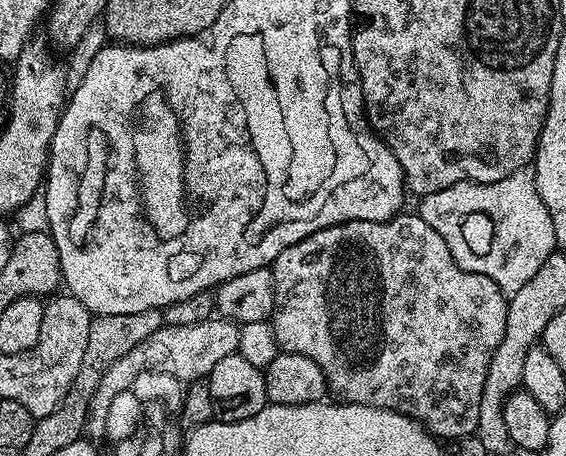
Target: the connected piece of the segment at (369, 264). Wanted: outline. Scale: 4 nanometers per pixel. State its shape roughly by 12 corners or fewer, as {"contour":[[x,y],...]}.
{"contour":[[419,215],[274,259],[338,402],[476,434],[507,294]]}

